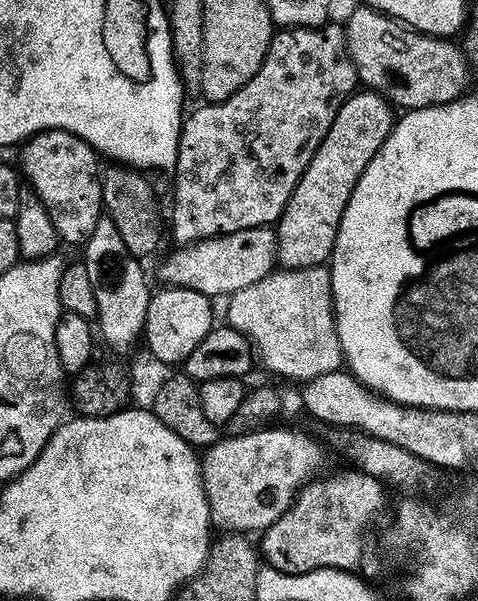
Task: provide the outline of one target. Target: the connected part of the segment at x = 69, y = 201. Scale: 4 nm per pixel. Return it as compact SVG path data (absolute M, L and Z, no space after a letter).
M41 131L20 144L19 151L20 174L49 210L51 225L55 225L58 240L62 244L84 245L89 240L91 229L95 229L95 221L103 217L99 167L97 171L98 152L66 131Z

